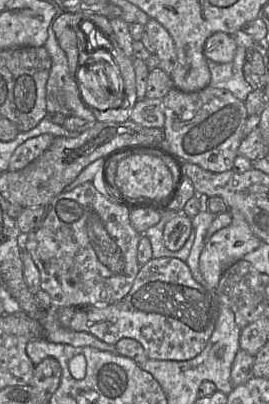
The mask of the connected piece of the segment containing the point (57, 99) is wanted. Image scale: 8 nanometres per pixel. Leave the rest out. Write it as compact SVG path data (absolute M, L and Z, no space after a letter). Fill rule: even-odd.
M52 22L48 27L48 38L44 47L51 58L51 70L46 84L47 112L60 113L66 117L75 116L90 124L95 123L93 112L79 99L66 54L59 46Z

